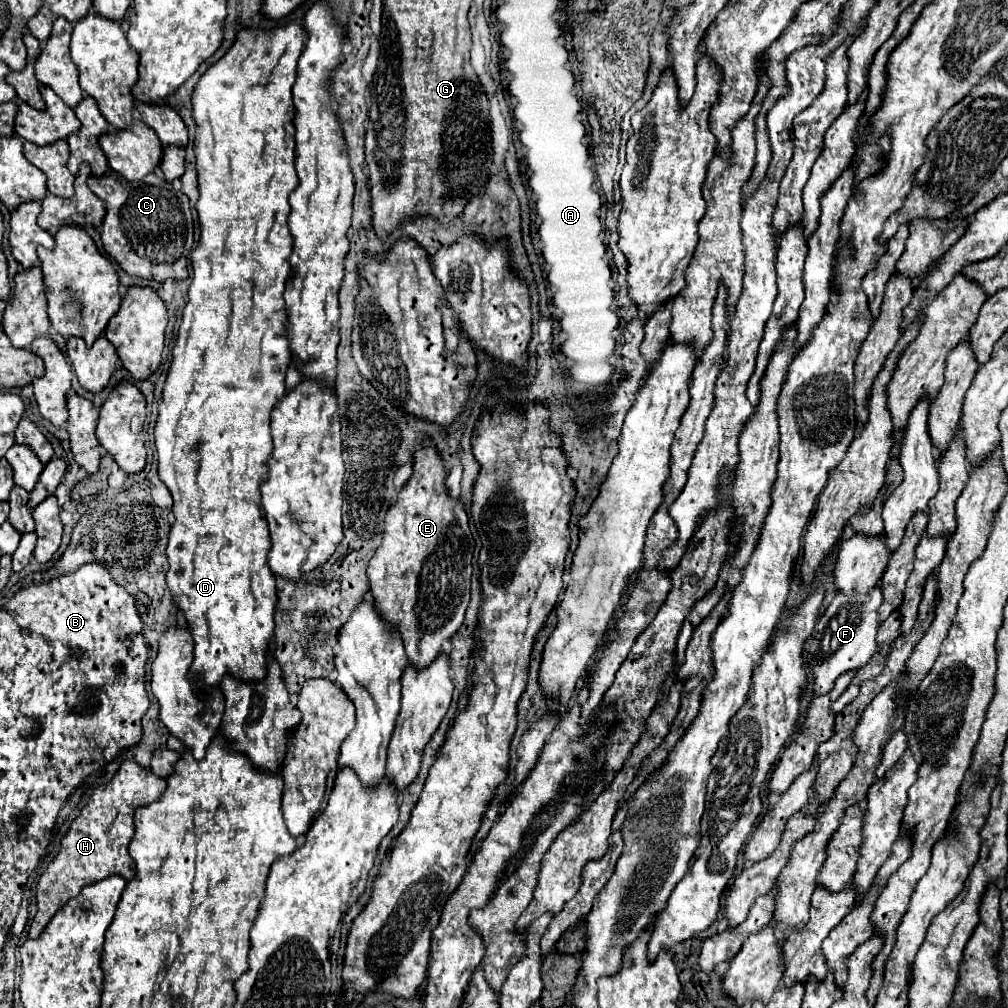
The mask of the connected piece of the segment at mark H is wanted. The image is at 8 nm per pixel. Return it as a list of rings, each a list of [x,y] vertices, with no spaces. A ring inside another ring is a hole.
[[[124,760],[114,774],[114,778],[106,784],[106,788],[96,788],[82,808],[78,818],[70,824],[68,832],[62,838],[62,846],[54,860],[46,866],[38,880],[38,912],[28,928],[30,938],[38,938],[50,918],[74,896],[80,894],[82,886],[104,880],[106,876],[118,874],[130,880],[136,874],[136,866],[132,856],[128,854],[128,844],[134,836],[134,808],[140,804],[150,804],[160,798],[166,790],[166,780],[152,774],[152,770]]]

